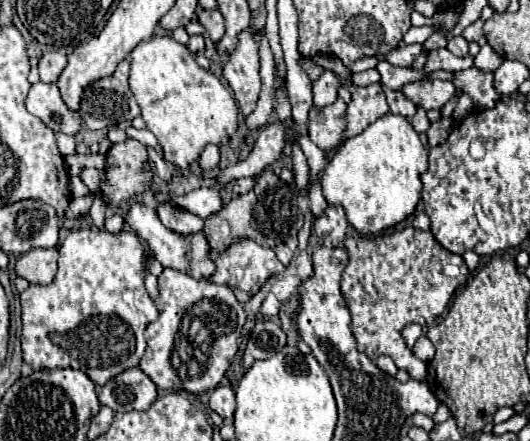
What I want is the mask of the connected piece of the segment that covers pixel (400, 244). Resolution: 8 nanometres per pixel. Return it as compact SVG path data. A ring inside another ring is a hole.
M414 226L370 238L376 240L366 240L364 236L344 240L350 262L342 272L342 296L352 316L358 350L370 360L390 356L398 370L410 372L412 380L426 380L426 362L418 360L406 346L402 328L412 322L434 326L456 288L467 281L470 270L464 258L444 250L432 232L422 232Z

